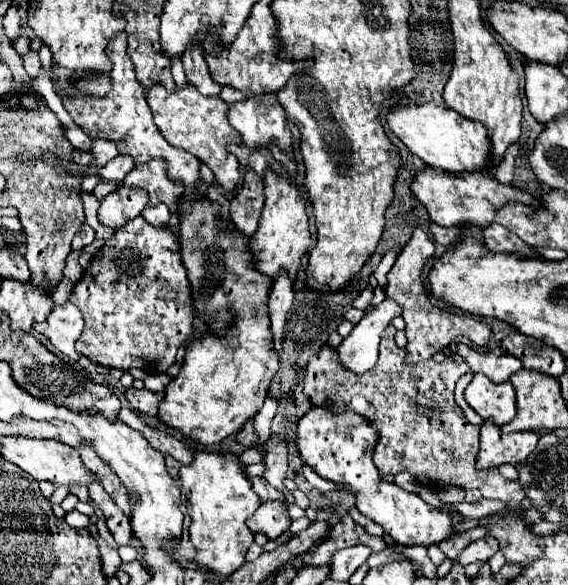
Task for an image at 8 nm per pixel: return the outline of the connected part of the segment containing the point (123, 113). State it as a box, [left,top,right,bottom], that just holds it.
[60,32,200,188]

